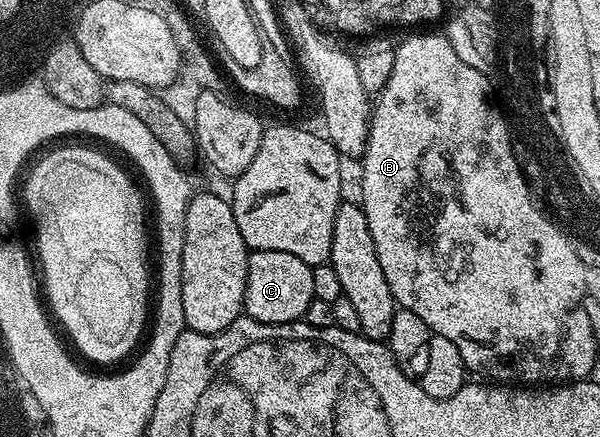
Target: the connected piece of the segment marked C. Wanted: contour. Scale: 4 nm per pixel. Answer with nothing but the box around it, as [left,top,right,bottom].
[243,251,316,323]

